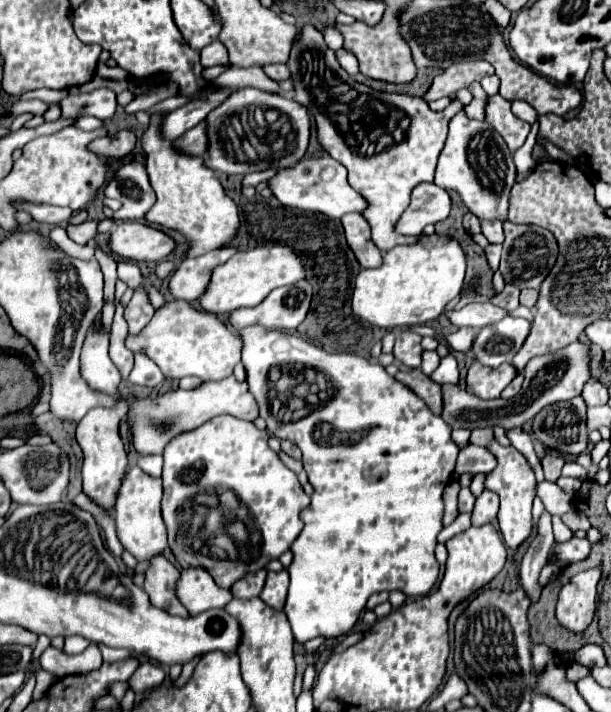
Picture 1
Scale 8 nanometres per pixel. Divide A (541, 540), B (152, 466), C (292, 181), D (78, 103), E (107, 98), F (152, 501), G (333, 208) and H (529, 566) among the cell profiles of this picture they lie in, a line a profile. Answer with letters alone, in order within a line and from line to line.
A H
B
C G
D E
F

